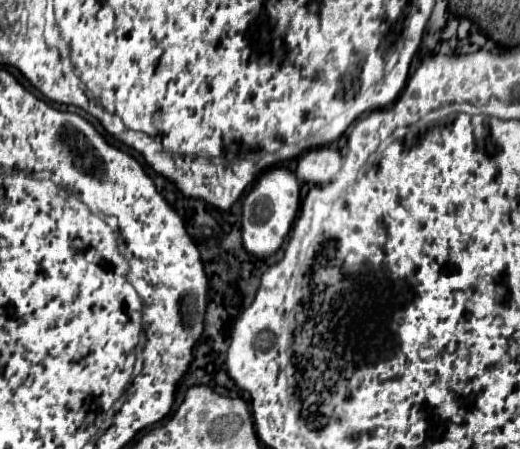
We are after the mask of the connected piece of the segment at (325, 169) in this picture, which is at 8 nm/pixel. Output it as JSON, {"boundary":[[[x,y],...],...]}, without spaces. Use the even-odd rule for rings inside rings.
{"boundary":[[[320,147],[320,149],[310,149],[298,159],[294,175],[298,177],[298,181],[324,185],[334,179],[340,167],[342,167],[340,153],[332,147]]]}

